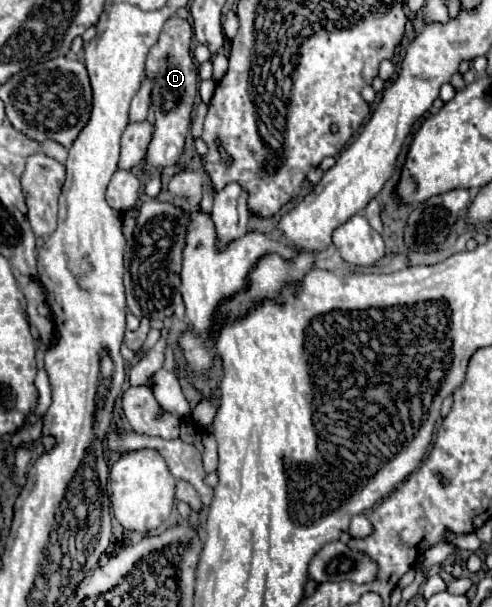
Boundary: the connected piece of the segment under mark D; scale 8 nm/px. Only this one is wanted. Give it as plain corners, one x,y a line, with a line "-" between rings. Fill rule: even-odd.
173,16
165,22
157,44
147,54
145,76
153,80
151,104
157,118
153,140
147,152
147,168
145,168
147,172
155,172
155,168
165,168
179,162
185,148
185,136
189,132
187,124
191,122
191,112
197,98
197,78
199,78
195,60
191,56
191,38
193,38
191,24
179,16

